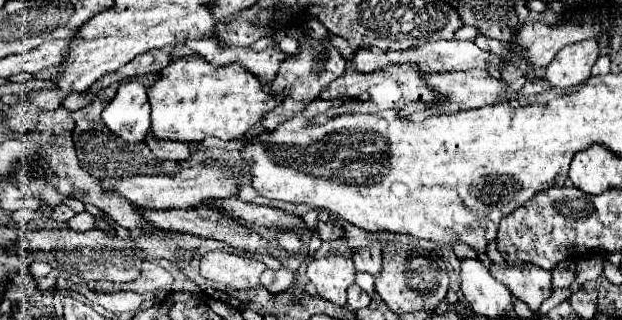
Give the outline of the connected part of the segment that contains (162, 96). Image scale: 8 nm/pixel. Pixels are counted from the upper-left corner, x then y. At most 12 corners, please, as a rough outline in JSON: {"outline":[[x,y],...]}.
{"outline":[[181,57],[149,87],[157,139],[241,139],[285,93]]}

